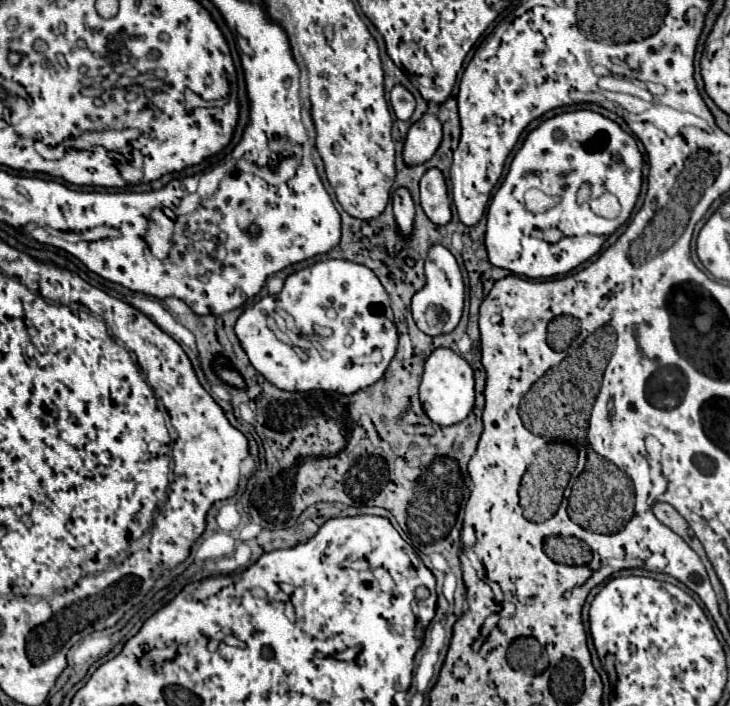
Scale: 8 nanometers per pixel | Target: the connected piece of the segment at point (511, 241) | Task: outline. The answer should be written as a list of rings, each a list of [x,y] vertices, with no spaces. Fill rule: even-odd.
[[[585,109],[561,113],[547,119],[527,135],[525,143],[513,157],[507,177],[493,195],[487,211],[485,233],[489,261],[497,267],[509,269],[517,275],[525,275],[529,279],[547,279],[553,275],[569,273],[583,261],[597,255],[605,239],[629,219],[643,183],[641,171],[643,156],[635,139],[627,135],[615,121]],[[611,151],[619,151],[623,163],[615,163],[611,159]],[[563,173],[567,173],[567,177]],[[583,181],[591,181],[591,197],[599,197],[603,191],[609,191],[619,199],[623,209],[617,219],[603,219],[595,215],[587,203],[579,205],[575,201],[577,189]],[[531,187],[559,197],[559,203],[545,213],[527,211],[523,195]],[[549,227],[557,227],[563,233],[561,241],[547,243],[531,237],[533,229]]]

